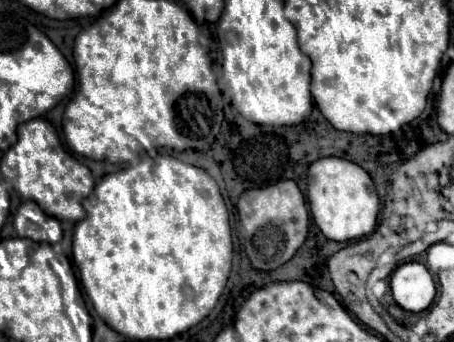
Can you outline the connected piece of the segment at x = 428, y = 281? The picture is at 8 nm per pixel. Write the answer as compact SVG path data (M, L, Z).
M417 261L403 263L391 275L391 293L399 307L405 311L423 311L435 299L435 281L429 269Z

